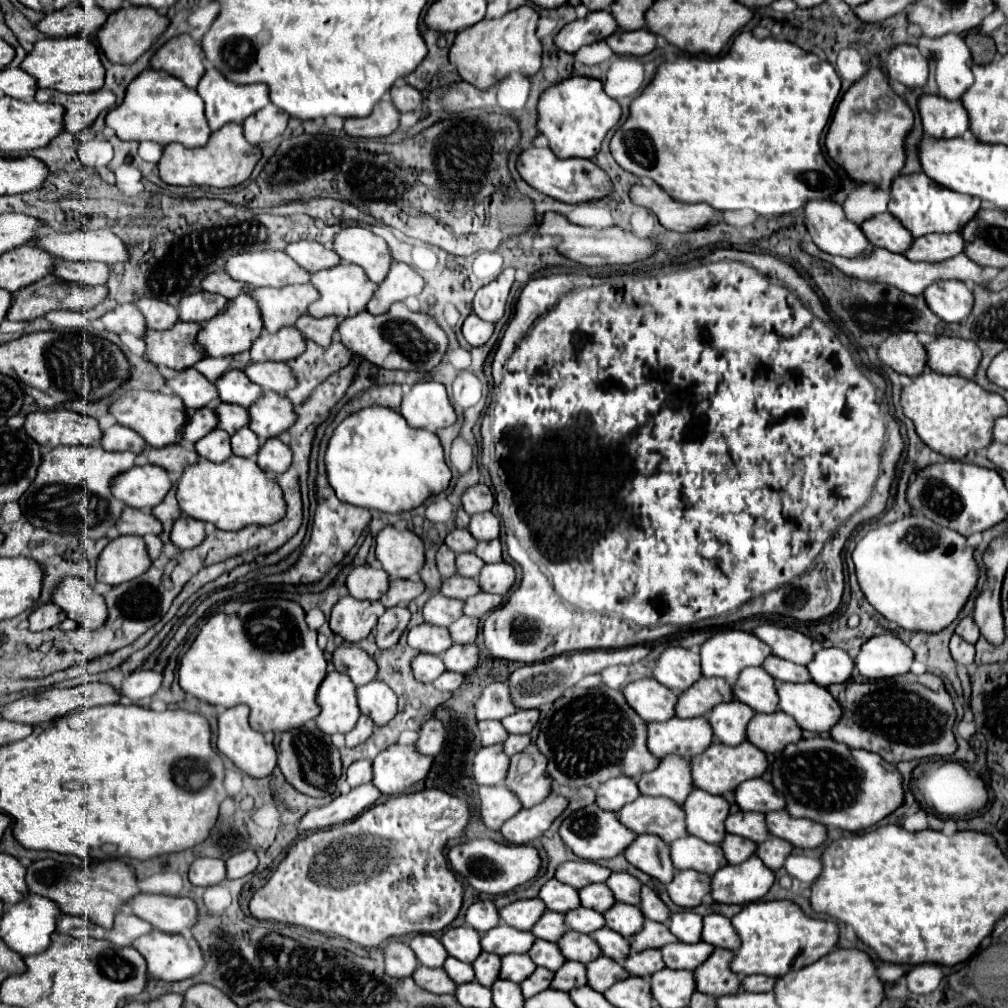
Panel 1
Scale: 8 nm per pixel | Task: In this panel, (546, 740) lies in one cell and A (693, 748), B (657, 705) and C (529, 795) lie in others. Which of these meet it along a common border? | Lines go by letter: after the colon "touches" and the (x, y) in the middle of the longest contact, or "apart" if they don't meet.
A: touches (646, 743)
B: touches (632, 707)
C: touches (543, 755)

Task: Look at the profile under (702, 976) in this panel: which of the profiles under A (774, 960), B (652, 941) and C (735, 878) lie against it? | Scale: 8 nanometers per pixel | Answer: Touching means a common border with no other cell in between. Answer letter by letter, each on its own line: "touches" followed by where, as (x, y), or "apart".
A: touches (731, 969)
B: apart
C: apart

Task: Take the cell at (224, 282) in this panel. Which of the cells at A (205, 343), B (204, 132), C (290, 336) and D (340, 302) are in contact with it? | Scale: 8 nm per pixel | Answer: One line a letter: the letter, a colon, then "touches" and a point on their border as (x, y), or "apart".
A: touches (236, 295)
B: apart
C: apart
D: apart

